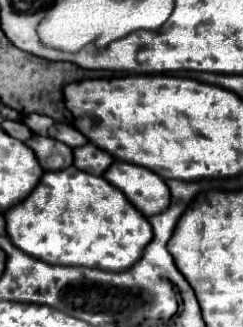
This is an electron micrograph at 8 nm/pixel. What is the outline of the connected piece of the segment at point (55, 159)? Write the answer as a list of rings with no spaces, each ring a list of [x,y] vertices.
[[[33,134],[25,144],[35,152],[43,170],[59,170],[73,164],[73,150],[63,142]]]

